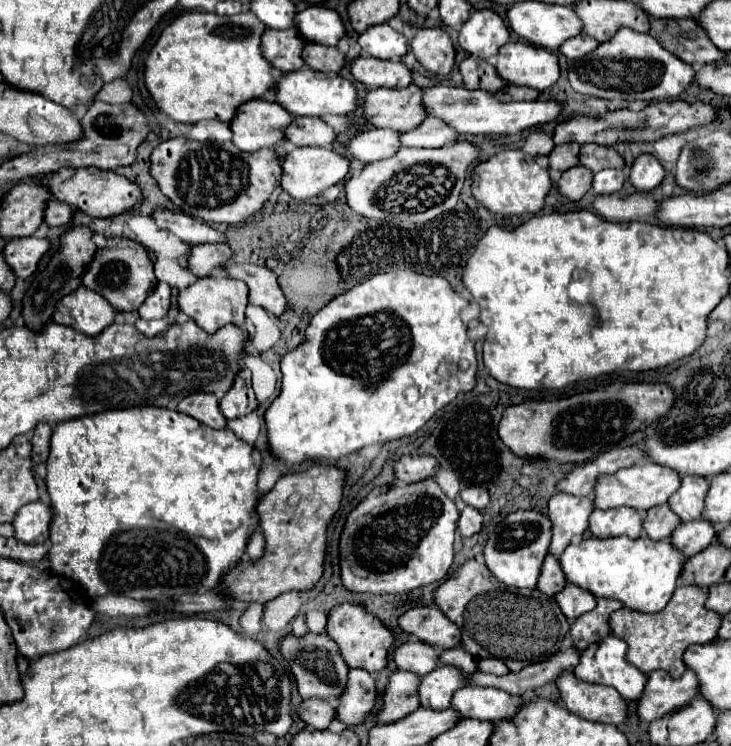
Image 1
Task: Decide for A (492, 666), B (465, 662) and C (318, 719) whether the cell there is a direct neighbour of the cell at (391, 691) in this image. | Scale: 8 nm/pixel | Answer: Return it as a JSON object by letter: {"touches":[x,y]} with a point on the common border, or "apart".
{"A":"apart","B":"apart","C":"apart"}

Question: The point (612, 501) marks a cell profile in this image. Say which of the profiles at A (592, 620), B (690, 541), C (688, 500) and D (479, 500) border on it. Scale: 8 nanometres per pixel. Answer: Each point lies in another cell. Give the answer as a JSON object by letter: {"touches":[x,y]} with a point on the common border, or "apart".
{"A":"apart","B":"apart","C":{"touches":[674,491]},"D":"apart"}

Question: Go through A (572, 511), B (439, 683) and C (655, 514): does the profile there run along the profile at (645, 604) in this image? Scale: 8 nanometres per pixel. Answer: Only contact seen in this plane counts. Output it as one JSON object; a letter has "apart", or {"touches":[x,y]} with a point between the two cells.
{"A":{"touches":[565,548]},"B":"apart","C":{"touches":[654,539]}}

